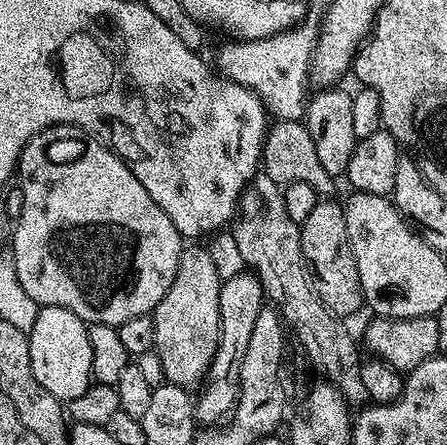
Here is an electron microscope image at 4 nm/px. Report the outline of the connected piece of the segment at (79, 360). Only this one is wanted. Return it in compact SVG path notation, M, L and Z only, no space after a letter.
M46 305L38 308L35 325L28 331L31 347L31 371L35 371L35 379L51 391L62 403L67 403L83 391L93 381L91 371L91 339L89 325L79 320L74 313L63 307Z

